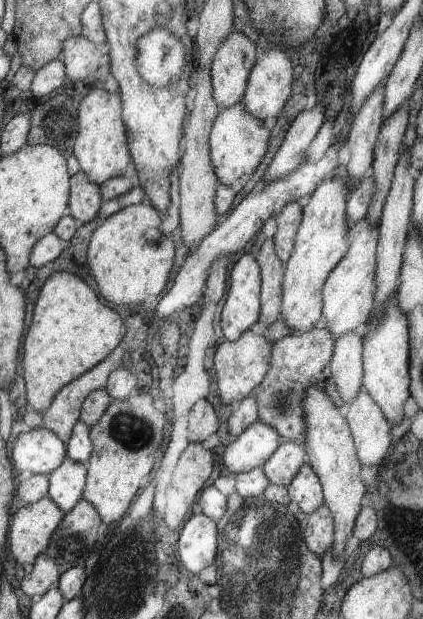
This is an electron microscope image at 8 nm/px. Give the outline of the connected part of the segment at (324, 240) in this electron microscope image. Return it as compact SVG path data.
M370 176L356 188L346 186L338 178L328 178L302 204L302 222L294 240L294 250L284 264L284 278L280 284L280 318L296 334L314 330L322 316L322 288L332 270L348 252L348 228L366 216L370 198L374 196L374 180Z

